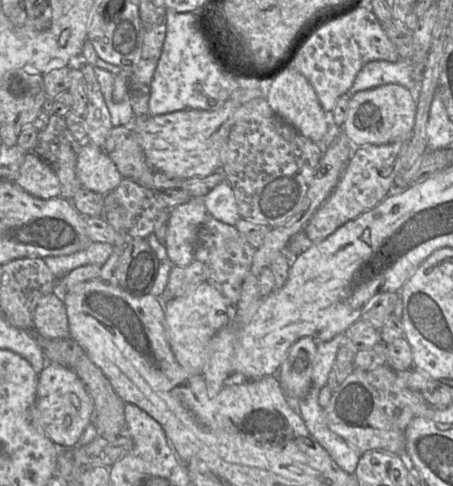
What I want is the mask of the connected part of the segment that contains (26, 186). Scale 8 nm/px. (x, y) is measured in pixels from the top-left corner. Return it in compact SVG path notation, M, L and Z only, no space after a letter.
M28 152L14 183L28 194L48 200L60 197L60 183L52 168L40 157Z

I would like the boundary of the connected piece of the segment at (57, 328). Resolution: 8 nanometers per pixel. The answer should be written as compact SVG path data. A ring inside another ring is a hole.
M55 294L42 298L33 312L33 330L41 339L70 338L66 307Z

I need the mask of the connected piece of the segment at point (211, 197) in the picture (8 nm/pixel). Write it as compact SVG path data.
M221 181L202 198L206 211L216 220L235 226L241 219L235 196L227 181Z

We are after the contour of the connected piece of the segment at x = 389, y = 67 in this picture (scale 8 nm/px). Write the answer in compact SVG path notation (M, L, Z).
M400 59L397 62L386 60L370 61L358 72L348 93L351 97L358 91L376 88L386 84L399 84L407 88L417 102L422 81L413 78L414 65L411 59Z

